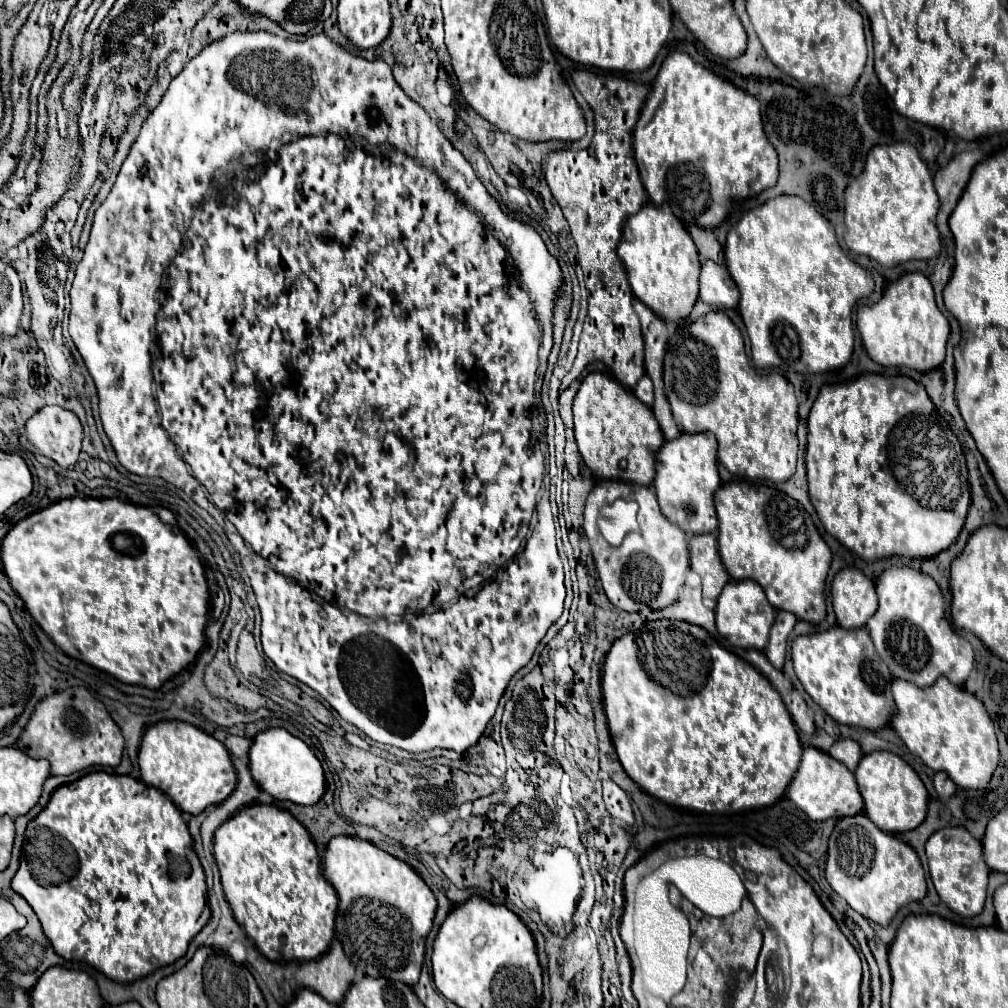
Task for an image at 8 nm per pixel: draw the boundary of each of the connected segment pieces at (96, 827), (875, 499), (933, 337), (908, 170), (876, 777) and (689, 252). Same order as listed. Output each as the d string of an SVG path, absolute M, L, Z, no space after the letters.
M92 772L82 778L78 778L74 784L64 784L54 790L50 802L46 808L28 824L26 836L24 836L24 850L20 858L20 868L12 878L12 890L18 892L36 912L44 934L50 938L56 954L60 954L66 960L86 962L100 970L106 978L114 982L134 982L142 976L148 976L150 972L168 966L182 958L188 950L190 940L204 928L204 924L210 918L210 908L206 904L206 882L204 882L204 870L198 862L196 852L192 850L192 836L188 832L188 826L182 818L182 812L178 806L164 796L154 786L148 786L132 776L120 776L120 774L106 774L106 772Z
M862 374L846 383L824 385L808 416L806 470L810 502L826 532L862 560L892 554L932 558L956 542L970 506L962 446L950 426L936 414L924 386L908 376Z
M908 272L892 282L880 302L860 306L856 312L856 326L868 356L882 366L908 366L918 372L934 370L944 362L950 326L938 310L930 280L920 272Z
M908 142L874 146L866 156L866 166L860 176L852 178L844 190L844 242L848 250L874 258L884 266L896 266L908 260L928 260L940 252L940 234L936 230L938 196L932 184L928 166L920 160L918 150Z
M892 752L864 754L854 776L858 782L858 790L864 798L864 812L882 832L900 834L924 822L928 792L912 766L908 766L900 756Z
M646 204L626 220L622 238L618 258L624 264L634 296L668 322L688 318L694 302L698 300L700 260L686 226L674 218L668 206Z

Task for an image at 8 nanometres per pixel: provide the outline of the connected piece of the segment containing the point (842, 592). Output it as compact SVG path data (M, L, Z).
M844 568L832 580L832 606L840 626L862 628L878 608L874 582L858 568Z

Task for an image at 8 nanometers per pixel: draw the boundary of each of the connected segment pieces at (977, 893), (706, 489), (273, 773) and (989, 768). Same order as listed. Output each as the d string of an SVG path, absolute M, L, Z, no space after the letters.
M952 826L934 832L926 842L928 870L940 900L960 916L978 916L986 900L990 868L982 858L982 844L966 828Z
M712 432L686 434L664 442L656 454L656 478L654 490L662 514L686 534L706 534L716 532L718 518L714 510L714 490L720 486L720 476L716 470L716 438Z
M268 728L256 734L250 752L250 774L254 782L276 800L290 800L302 806L318 802L324 794L324 770L314 752L284 728Z
M938 678L926 690L906 680L894 680L892 694L896 714L890 718L890 726L912 754L934 772L946 772L960 788L982 790L988 786L998 766L998 742L990 716L976 696L950 684L946 678Z

